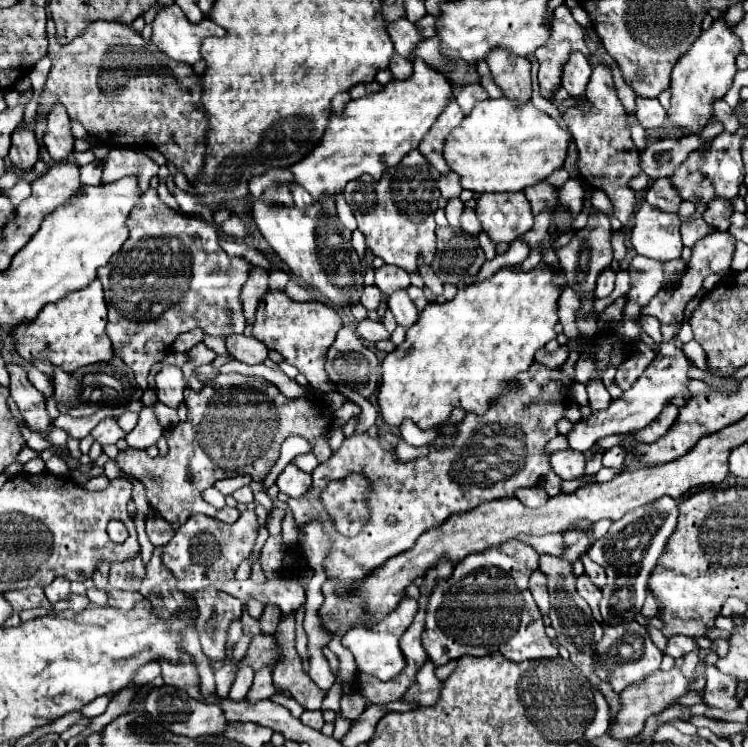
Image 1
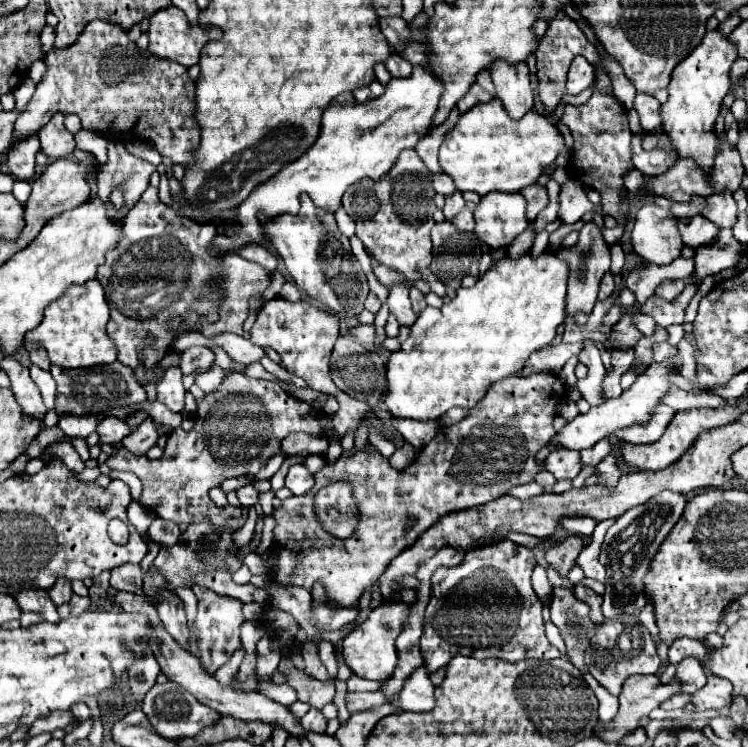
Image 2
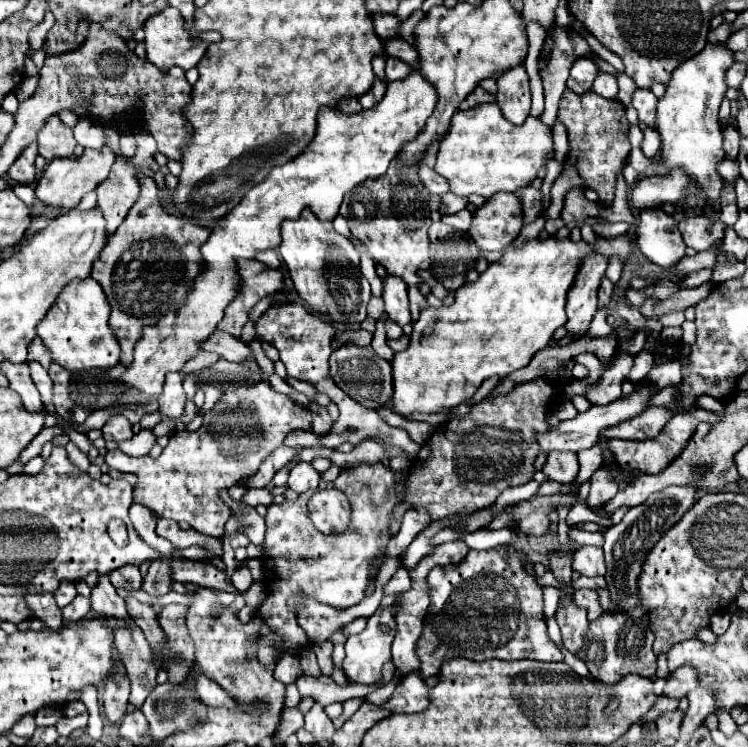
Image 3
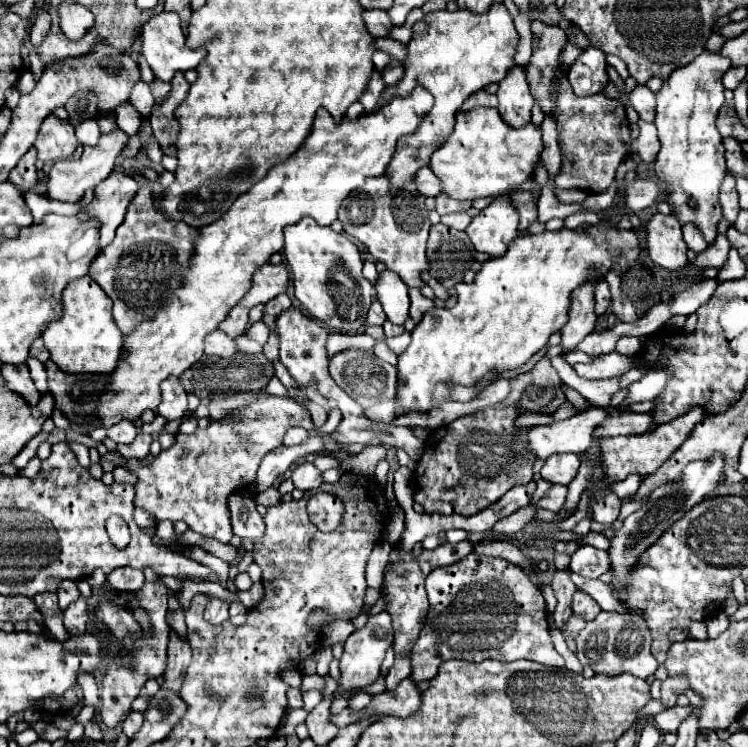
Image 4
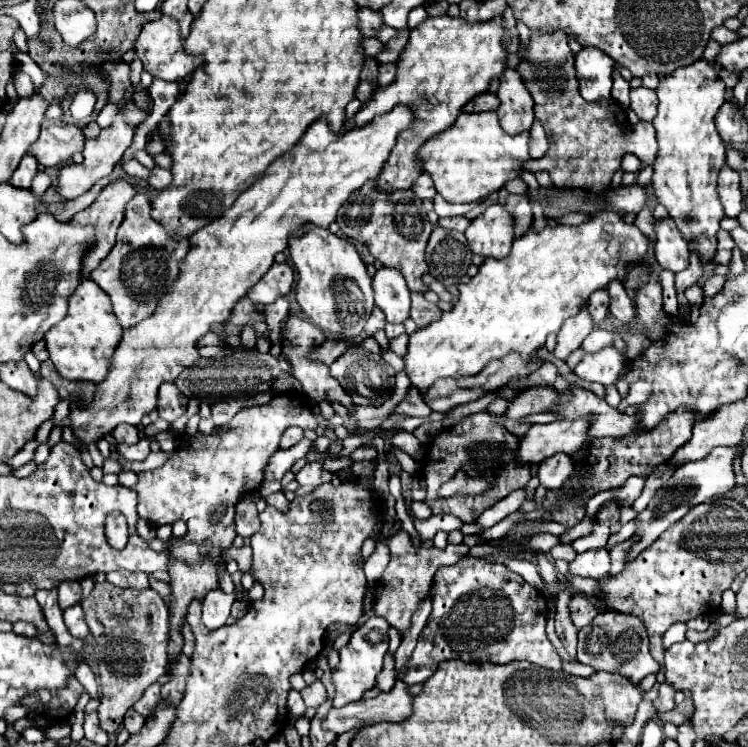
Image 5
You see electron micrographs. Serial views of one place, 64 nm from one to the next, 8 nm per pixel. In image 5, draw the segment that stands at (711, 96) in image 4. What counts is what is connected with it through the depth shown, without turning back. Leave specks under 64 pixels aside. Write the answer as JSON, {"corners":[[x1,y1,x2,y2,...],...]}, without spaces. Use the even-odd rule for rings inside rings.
{"corners":[[696,60,696,64,690,64,688,68,678,68,676,72,668,74,662,78,660,86,656,88,658,96,658,114,652,120,656,128,656,138,658,138,658,156,654,162,654,176,652,176,652,186,658,202,668,208,670,218,676,222,678,230,686,240,696,240,698,246,692,248,696,250,700,262,712,260,716,252,716,232,720,230,720,220,724,218,722,204,718,200,716,184,718,184,718,174,720,168,726,164,726,148,724,142,714,126,714,116,718,108,724,104,724,82,720,80,720,64,718,62,706,62,706,60]]}

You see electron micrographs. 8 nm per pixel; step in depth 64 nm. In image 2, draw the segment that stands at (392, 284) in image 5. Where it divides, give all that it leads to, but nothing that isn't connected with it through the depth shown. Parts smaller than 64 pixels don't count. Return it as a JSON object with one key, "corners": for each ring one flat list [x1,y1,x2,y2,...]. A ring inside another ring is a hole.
{"corners":[[398,284,390,288,388,306,390,306,390,312,396,316,396,320,400,322,400,326,412,326,416,322,416,314,412,312,412,304,410,304,406,286]]}

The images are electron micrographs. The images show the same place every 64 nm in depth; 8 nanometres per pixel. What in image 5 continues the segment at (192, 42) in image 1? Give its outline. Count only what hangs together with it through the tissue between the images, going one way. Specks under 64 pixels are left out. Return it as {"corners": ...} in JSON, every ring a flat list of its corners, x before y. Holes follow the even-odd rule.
{"corners":[[160,16,158,20,152,20,152,22,144,24,134,48,136,48,136,56,142,60,144,68,154,78,162,78,162,80,168,82,177,81,178,78,186,78,202,62,202,56,192,56,192,54,184,52,182,38,180,38,180,28,178,28,176,20,172,20,170,16]]}

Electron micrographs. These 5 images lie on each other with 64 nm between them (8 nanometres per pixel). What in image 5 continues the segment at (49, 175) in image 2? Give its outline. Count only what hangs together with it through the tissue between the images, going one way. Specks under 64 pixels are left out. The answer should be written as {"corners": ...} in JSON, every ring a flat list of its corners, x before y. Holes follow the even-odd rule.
{"corners":[[126,104,126,110,124,110,124,116,118,114,112,122,110,128,102,130,100,136,96,140,86,140,86,146,84,146,84,162,82,164,68,164,68,166,62,166,60,172,58,172,58,186,56,186,56,194,64,200,74,200,78,196,82,196,84,192,88,192,98,180,106,178,110,172,112,172,112,166,116,166,124,154,124,150,132,144,132,138,134,138,134,132,136,132,136,126,146,118,146,114,142,110,138,110,134,104]]}

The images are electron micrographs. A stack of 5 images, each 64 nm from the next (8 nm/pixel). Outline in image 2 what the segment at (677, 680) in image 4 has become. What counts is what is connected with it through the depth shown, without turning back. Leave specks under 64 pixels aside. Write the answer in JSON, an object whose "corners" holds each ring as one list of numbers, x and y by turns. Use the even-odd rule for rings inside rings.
{"corners":[[684,658,676,668,676,678,682,682,684,692,698,692,706,684,706,674,696,658]]}

